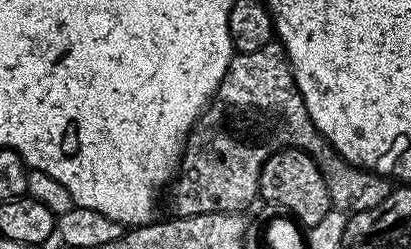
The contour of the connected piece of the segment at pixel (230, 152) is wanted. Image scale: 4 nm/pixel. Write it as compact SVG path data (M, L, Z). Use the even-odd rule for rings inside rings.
M274 42L263 46L263 50L234 55L229 63L227 74L223 74L223 82L217 88L217 93L213 95L185 140L185 151L181 154L181 162L171 184L174 213L177 216L198 216L216 212L244 213L245 207L253 199L258 199L259 178L267 158L271 158L271 154L275 154L280 148L297 148L308 154L315 166L319 166L323 182L327 182L330 205L340 212L352 214L375 210L375 206L379 206L379 202L383 202L383 198L387 198L391 190L390 177L366 172L348 164L315 126L315 122L311 122L311 114L307 114L303 94L297 89L293 69L289 66L289 57L280 43Z

